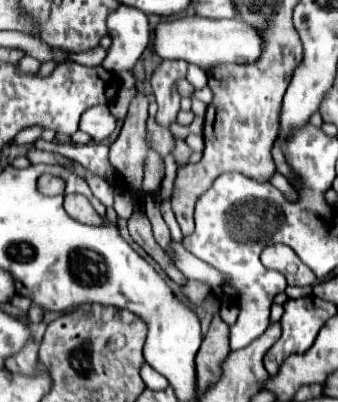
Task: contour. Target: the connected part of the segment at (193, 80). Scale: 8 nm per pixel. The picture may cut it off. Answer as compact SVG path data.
M189 65L189 71L187 71L187 81L195 87L195 89L203 89L207 85L207 77L205 77L205 71L199 69L197 65Z

